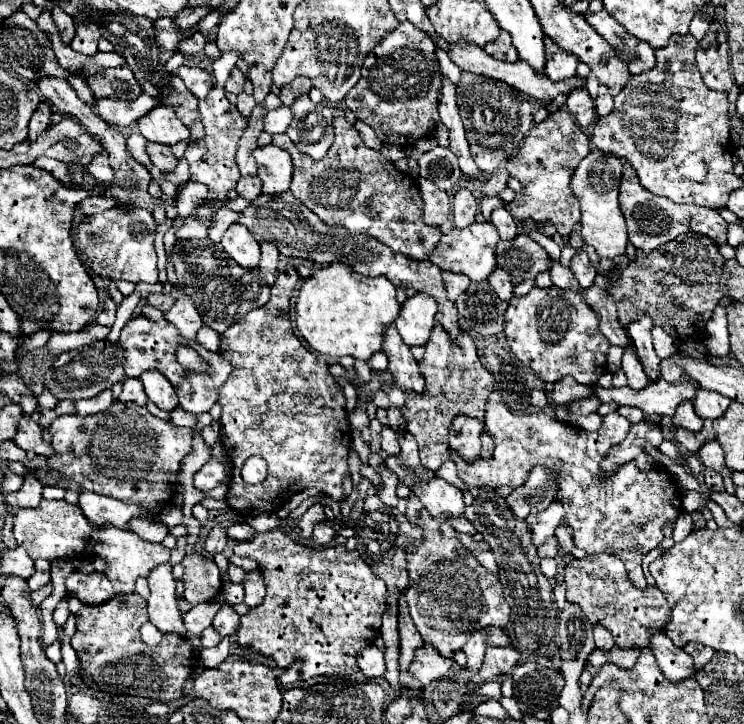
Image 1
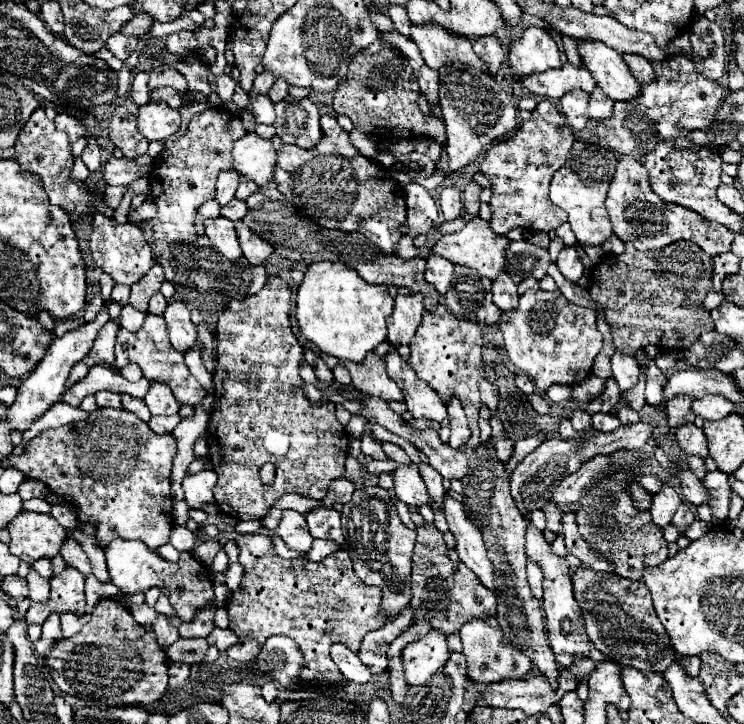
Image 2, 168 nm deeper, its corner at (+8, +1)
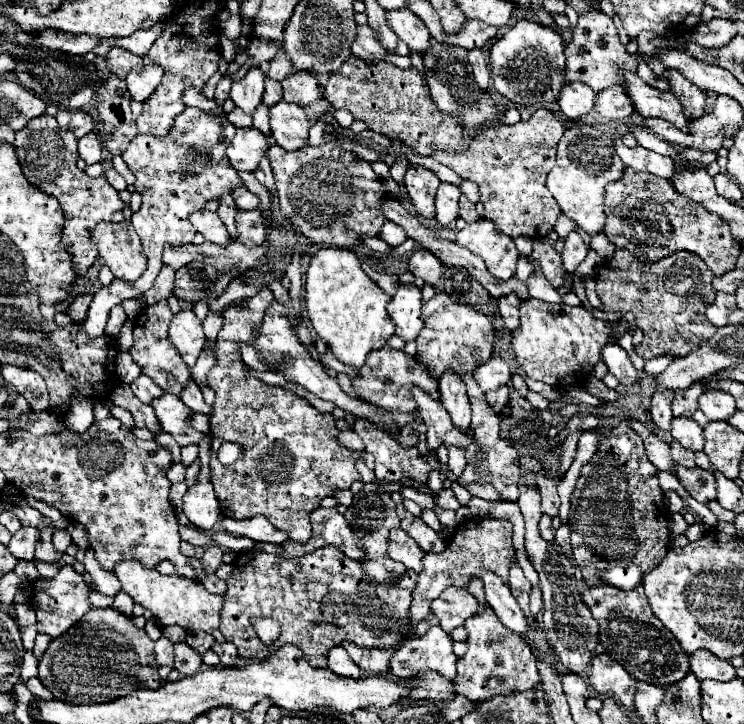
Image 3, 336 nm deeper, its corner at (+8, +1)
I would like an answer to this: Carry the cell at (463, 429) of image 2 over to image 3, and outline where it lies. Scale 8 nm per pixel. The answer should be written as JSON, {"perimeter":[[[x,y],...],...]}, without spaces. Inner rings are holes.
{"perimeter":[[[444,372],[444,376],[438,382],[440,388],[440,400],[444,408],[448,410],[454,426],[460,430],[468,430],[470,426],[470,402],[466,394],[466,384],[460,376],[454,372]]]}

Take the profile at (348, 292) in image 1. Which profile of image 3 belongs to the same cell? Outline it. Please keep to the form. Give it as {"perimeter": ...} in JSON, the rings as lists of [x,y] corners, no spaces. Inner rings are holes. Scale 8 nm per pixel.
{"perimeter":[[[322,248],[312,256],[306,270],[304,302],[312,330],[344,364],[362,366],[366,354],[382,348],[394,334],[394,324],[386,312],[390,296],[368,278],[360,260],[350,250]]]}

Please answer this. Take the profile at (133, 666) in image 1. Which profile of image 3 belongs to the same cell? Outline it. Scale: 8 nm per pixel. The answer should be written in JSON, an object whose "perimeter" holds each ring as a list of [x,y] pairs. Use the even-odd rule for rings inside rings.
{"perimeter":[[[90,610],[70,634],[50,642],[38,662],[38,678],[56,700],[70,704],[102,704],[134,694],[136,688],[160,688],[154,642],[146,630],[136,628],[132,618],[114,610]]]}

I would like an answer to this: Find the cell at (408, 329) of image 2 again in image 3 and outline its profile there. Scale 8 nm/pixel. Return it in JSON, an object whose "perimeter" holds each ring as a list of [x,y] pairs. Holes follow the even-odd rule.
{"perimeter":[[[414,284],[400,286],[388,302],[388,314],[396,324],[396,336],[416,340],[422,330],[422,292]]]}

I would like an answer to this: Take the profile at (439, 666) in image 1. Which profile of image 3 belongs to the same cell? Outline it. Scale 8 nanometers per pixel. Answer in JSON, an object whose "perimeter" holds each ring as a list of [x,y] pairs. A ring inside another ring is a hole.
{"perimeter":[[[432,626],[424,636],[414,636],[410,638],[398,652],[396,656],[392,656],[390,660],[390,672],[396,678],[402,680],[412,680],[412,676],[416,676],[420,670],[434,670],[438,674],[442,674],[448,680],[454,680],[456,676],[456,656],[452,652],[452,638],[450,634],[446,634],[440,626]]]}

